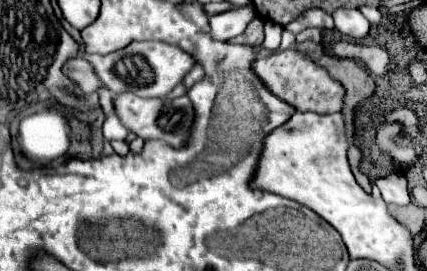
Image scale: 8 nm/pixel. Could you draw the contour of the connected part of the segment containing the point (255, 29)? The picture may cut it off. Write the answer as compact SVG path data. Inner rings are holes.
M255 17L255 19L247 25L247 29L245 29L241 35L237 35L237 37L229 39L229 43L261 47L261 45L263 45L263 25L261 25L261 19L259 19L259 17Z

